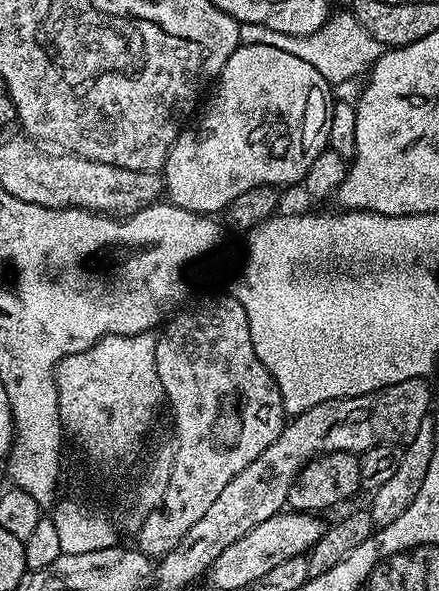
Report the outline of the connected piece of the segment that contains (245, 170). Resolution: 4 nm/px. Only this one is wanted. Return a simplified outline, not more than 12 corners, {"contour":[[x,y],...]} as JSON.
{"contour":[[242,44],[168,150],[164,192],[218,214],[301,185],[331,83]]}

